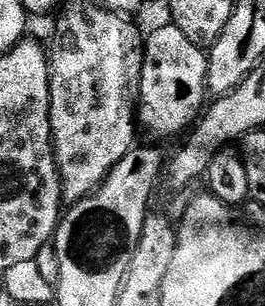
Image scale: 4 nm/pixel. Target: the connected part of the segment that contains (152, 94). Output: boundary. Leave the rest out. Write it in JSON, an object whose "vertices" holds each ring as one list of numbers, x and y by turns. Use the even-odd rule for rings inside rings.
{"vertices":[[173,23,159,25,152,33,146,34,143,42,143,66,139,80,139,95,137,98,137,125,151,137,175,137,188,130,204,110,203,99,208,98,207,76,209,63,208,50,200,42,189,39,181,27]]}

